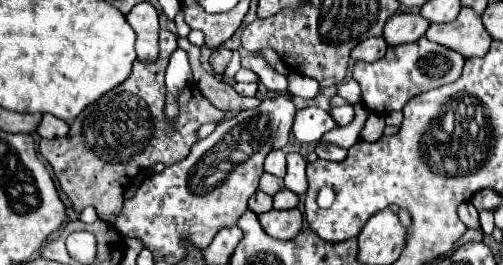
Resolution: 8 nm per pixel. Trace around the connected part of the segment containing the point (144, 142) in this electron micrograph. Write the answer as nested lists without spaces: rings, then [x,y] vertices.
[[[160,31],[160,55],[154,63],[142,63],[142,61],[134,61],[132,73],[130,77],[120,83],[118,87],[114,87],[112,91],[108,91],[106,95],[102,95],[96,103],[88,105],[70,125],[70,131],[66,137],[62,139],[42,139],[40,141],[40,153],[42,157],[52,165],[54,175],[62,187],[62,191],[66,193],[66,197],[70,199],[70,205],[76,213],[84,211],[86,207],[94,207],[100,215],[100,219],[110,221],[110,217],[114,217],[114,213],[122,207],[124,201],[124,191],[126,185],[146,167],[154,165],[154,163],[164,163],[164,165],[172,165],[176,161],[182,161],[188,157],[194,141],[198,141],[198,129],[204,123],[216,123],[222,121],[226,117],[224,111],[216,109],[202,93],[198,87],[184,87],[180,91],[178,97],[178,105],[180,105],[180,113],[174,121],[168,121],[164,115],[164,105],[166,105],[166,85],[164,85],[164,71],[166,65],[170,61],[170,55],[176,51],[176,35],[170,31]]]

